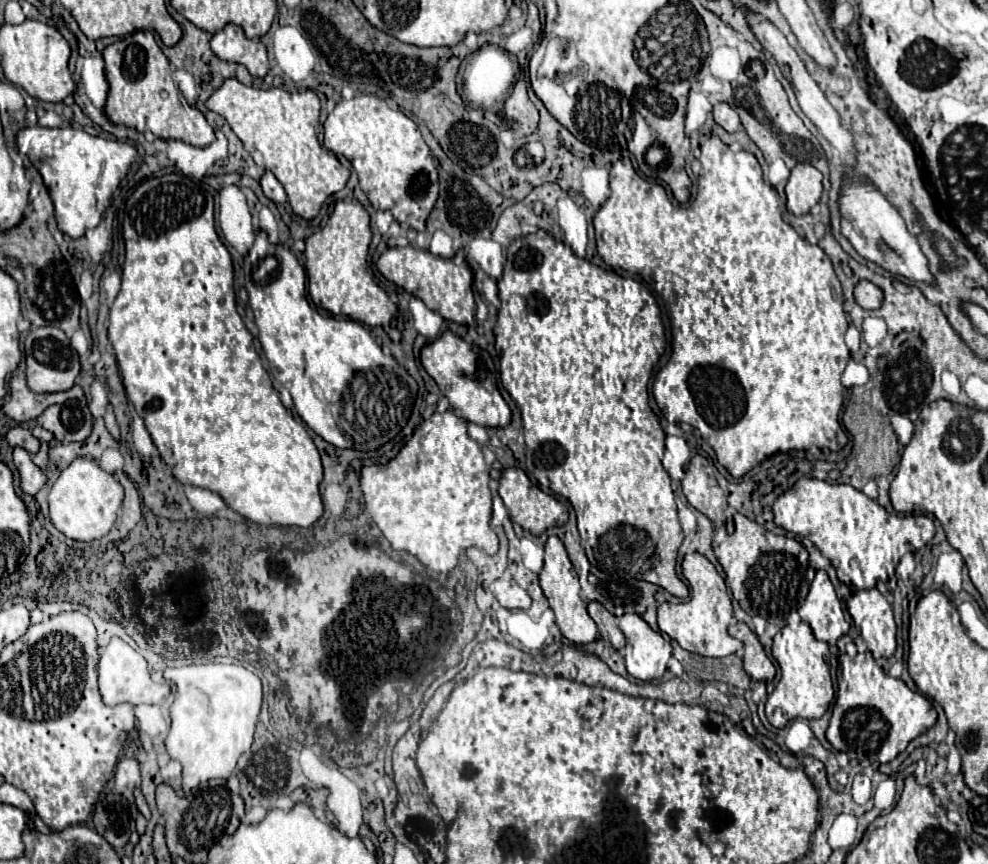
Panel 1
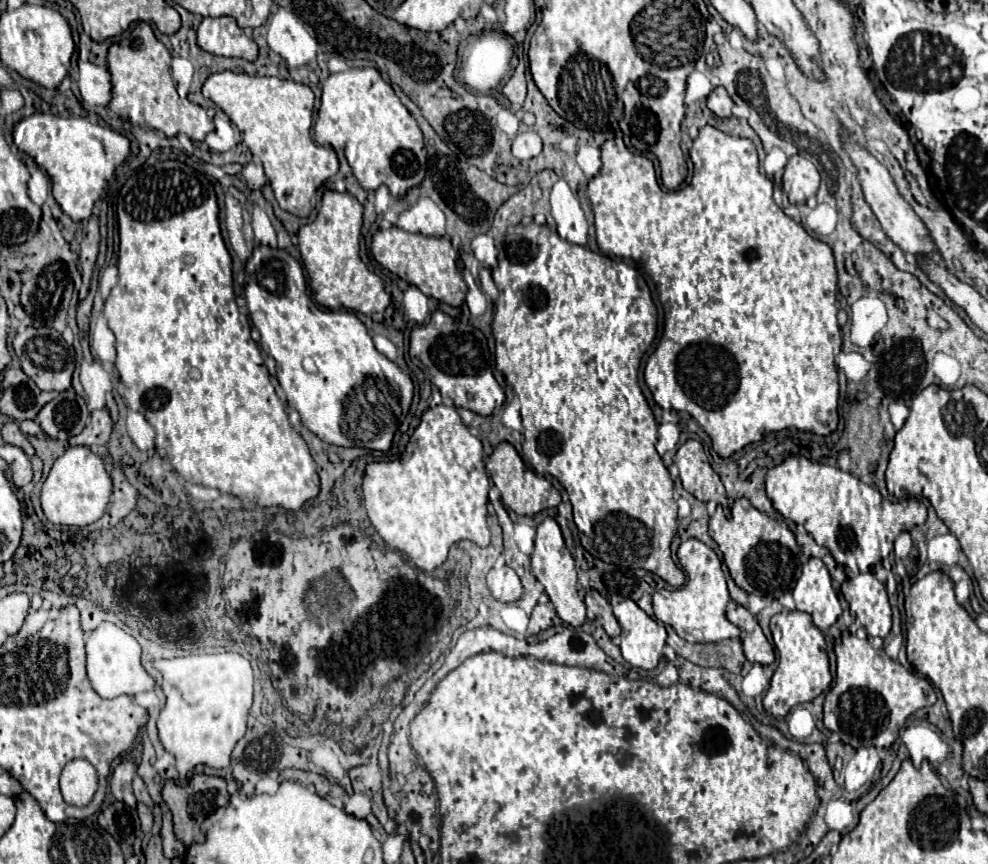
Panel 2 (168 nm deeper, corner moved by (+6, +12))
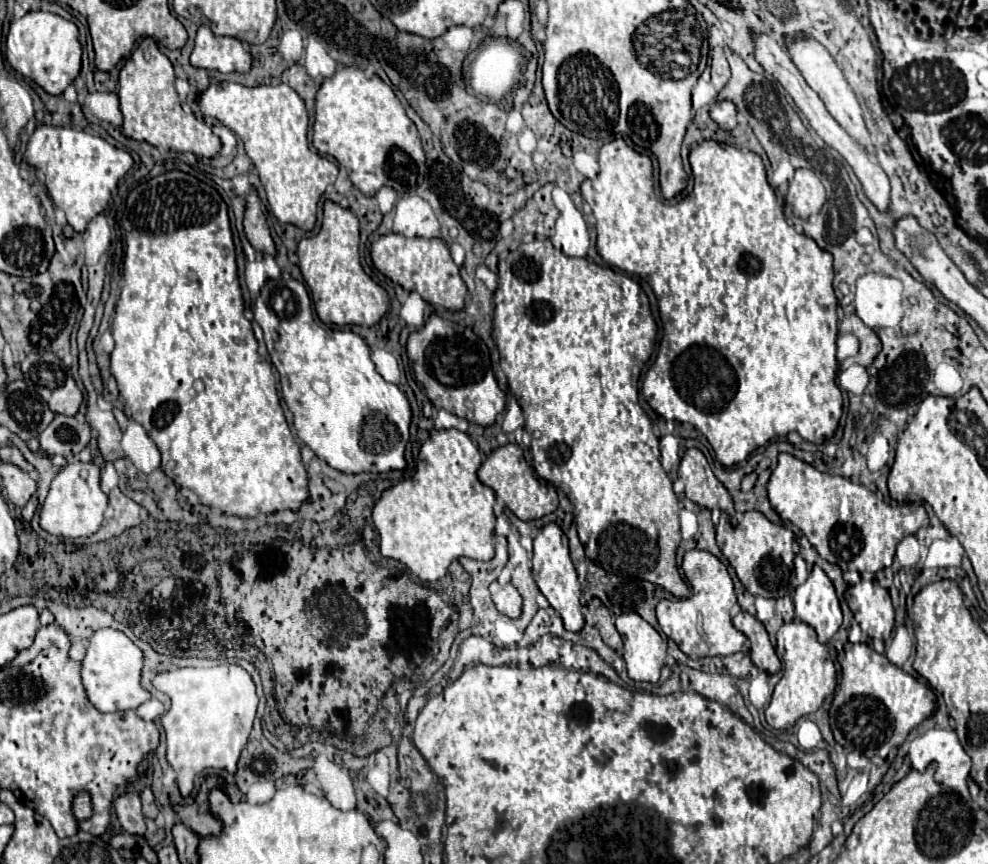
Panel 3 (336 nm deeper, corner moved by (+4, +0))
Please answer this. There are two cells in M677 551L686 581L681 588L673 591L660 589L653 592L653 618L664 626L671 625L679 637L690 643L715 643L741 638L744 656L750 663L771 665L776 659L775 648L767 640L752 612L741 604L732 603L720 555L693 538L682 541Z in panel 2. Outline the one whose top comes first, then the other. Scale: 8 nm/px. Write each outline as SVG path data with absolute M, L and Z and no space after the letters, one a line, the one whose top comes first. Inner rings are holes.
M690 538L680 543L678 561L686 581L673 591L655 590L652 594L653 618L663 625L671 625L676 634L690 643L715 643L741 638L741 630L726 618L726 610L732 603L726 586L725 567L720 555L700 540Z
M730 603L726 618L741 630L743 653L750 663L768 666L775 661L775 648L767 640L752 612L741 604Z

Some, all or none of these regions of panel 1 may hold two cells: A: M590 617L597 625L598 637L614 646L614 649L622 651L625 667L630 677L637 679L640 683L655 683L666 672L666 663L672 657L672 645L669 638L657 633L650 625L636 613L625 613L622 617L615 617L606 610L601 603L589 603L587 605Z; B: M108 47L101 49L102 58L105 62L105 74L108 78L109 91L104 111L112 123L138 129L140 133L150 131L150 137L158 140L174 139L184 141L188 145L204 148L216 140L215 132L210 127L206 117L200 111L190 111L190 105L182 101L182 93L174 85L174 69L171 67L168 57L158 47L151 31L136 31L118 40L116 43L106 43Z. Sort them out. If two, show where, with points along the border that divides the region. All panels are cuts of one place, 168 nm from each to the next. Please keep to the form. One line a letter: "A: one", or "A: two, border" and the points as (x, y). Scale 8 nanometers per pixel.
A: two, border (619, 617), (617, 626), (624, 636), (622, 650)
B: one

